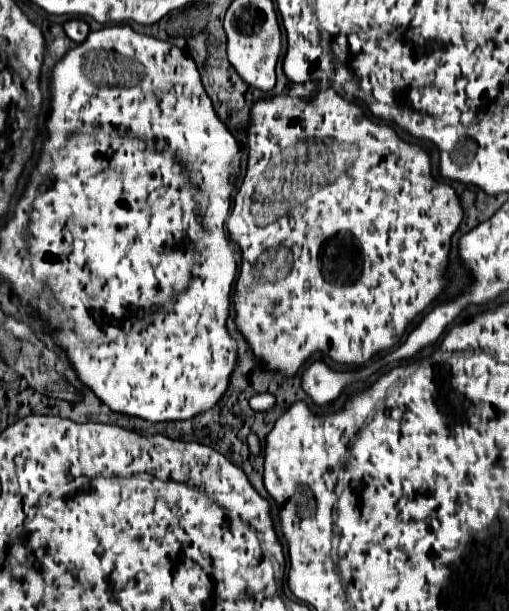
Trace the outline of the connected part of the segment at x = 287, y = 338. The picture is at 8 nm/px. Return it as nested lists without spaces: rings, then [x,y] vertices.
[[[332,88],[318,92],[316,98],[310,102],[290,96],[274,96],[270,100],[260,100],[252,106],[252,124],[248,130],[248,172],[236,194],[234,208],[228,218],[228,228],[230,238],[238,246],[242,246],[242,270],[234,290],[236,324],[248,340],[254,354],[266,364],[266,370],[278,370],[284,376],[294,376],[296,370],[318,350],[328,350],[326,354],[340,364],[364,364],[376,352],[398,344],[400,336],[404,334],[406,326],[414,320],[414,316],[426,310],[428,304],[434,298],[438,298],[446,286],[444,270],[448,266],[450,238],[462,222],[460,200],[454,188],[432,178],[430,154],[422,146],[400,140],[390,126],[374,124],[370,117],[356,102],[348,102]]]

